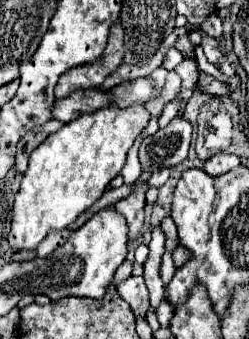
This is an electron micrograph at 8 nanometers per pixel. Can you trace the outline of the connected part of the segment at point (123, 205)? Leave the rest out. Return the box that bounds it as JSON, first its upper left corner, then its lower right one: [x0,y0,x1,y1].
[117,183,147,241]

